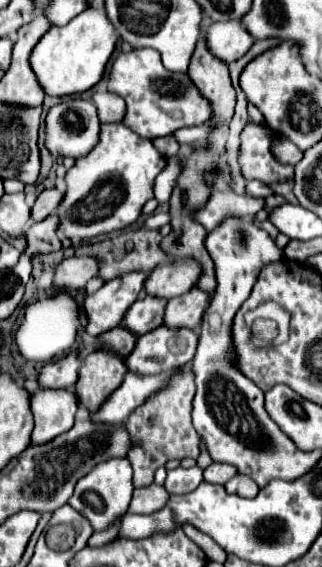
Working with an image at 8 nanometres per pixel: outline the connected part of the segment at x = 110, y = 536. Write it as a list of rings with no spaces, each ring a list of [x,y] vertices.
[[[113,525],[105,531],[102,532],[95,532],[90,538],[87,543],[88,546],[91,547],[100,547],[103,546],[111,541],[113,541],[119,532],[118,525]]]

